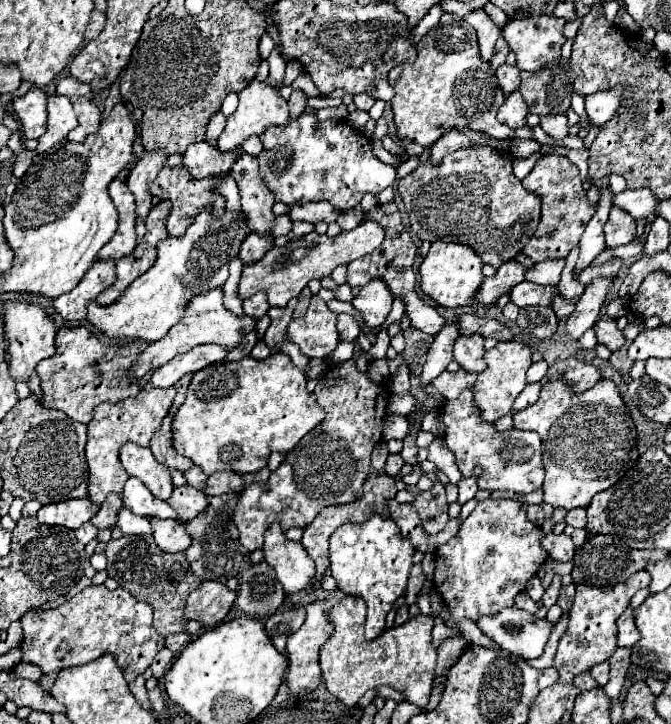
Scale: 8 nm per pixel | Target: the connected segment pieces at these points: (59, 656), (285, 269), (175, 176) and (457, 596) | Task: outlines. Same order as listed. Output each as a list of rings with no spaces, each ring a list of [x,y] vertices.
[[[91,585],[57,609],[49,609],[41,615],[27,611],[23,615],[23,661],[39,665],[43,673],[51,673],[61,671],[63,667],[83,665],[109,653],[115,657],[125,679],[131,683],[151,667],[153,657],[165,647],[165,637],[155,631],[151,621],[151,605],[135,601],[129,591],[111,591],[105,585]]]
[[[365,221],[351,231],[341,231],[337,237],[309,233],[303,237],[293,237],[285,247],[273,247],[265,253],[265,257],[257,263],[243,265],[239,295],[245,301],[249,295],[257,291],[265,291],[271,307],[285,307],[289,299],[299,297],[303,287],[311,279],[327,277],[337,265],[347,265],[367,253],[373,253],[383,241],[383,229],[377,221]]]
[[[182,164],[173,168],[165,167],[159,172],[157,179],[149,185],[149,191],[151,191],[151,195],[155,195],[159,199],[169,199],[172,203],[171,212],[173,214],[169,218],[173,218],[177,222],[166,222],[170,236],[183,235],[185,229],[193,223],[193,217],[197,217],[197,213],[201,213],[205,209],[211,209],[215,213],[215,217],[221,217],[221,213],[225,213],[225,197],[215,191],[217,181],[219,181],[219,177],[209,177],[205,189],[195,189],[197,181],[193,181],[193,177],[189,177],[188,169]]]
[[[485,499],[461,525],[459,533],[441,545],[435,551],[435,589],[441,593],[443,601],[451,611],[449,627],[457,627],[457,623],[467,617],[477,621],[479,615],[493,615],[503,607],[511,607],[515,597],[525,589],[527,581],[537,575],[537,569],[545,563],[545,549],[539,545],[541,529],[527,519],[527,513],[519,501],[511,499]]]

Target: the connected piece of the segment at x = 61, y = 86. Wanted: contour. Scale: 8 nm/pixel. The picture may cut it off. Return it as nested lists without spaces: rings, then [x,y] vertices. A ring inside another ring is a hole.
[[[63,77],[59,79],[57,83],[57,95],[65,95],[69,97],[73,103],[79,99],[79,97],[87,97],[87,99],[93,99],[93,91],[87,83],[83,81],[77,81],[73,77]]]

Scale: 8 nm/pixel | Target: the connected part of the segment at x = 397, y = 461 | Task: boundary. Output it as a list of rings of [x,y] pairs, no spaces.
[[[399,453],[397,455],[389,455],[387,463],[385,463],[385,473],[391,475],[391,477],[395,477],[401,471],[403,465],[405,465],[405,461],[403,461],[403,457]]]

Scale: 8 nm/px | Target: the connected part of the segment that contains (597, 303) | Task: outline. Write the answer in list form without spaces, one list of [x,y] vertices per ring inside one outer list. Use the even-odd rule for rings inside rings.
[[[597,277],[587,285],[585,293],[581,295],[579,303],[575,305],[575,311],[571,313],[571,317],[565,323],[565,331],[573,339],[579,339],[589,327],[593,327],[609,291],[613,289],[613,283],[615,283],[613,277]]]

